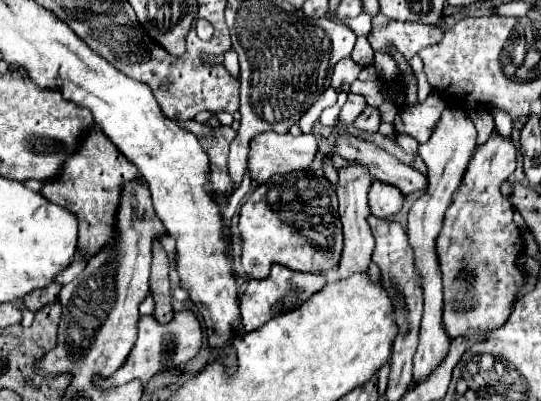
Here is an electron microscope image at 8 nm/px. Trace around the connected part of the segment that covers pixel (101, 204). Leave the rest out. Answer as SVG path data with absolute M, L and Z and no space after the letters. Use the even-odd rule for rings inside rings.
M91 127L91 131L83 135L79 151L75 151L71 159L67 159L67 165L63 165L63 175L59 175L59 181L55 179L55 183L43 183L41 193L45 199L75 211L79 217L79 253L95 255L101 247L113 241L119 193L127 179L137 179L135 165L117 151L103 131Z

